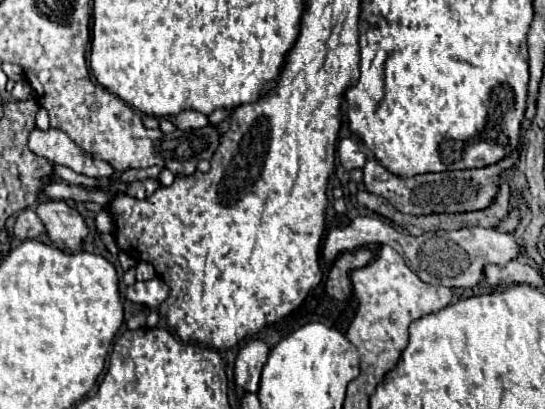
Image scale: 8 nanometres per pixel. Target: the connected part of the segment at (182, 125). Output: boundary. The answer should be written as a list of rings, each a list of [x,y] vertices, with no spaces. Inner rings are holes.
[[[185,110],[175,116],[175,126],[179,130],[191,130],[191,128],[203,128],[207,126],[207,116],[199,114],[195,110]]]

